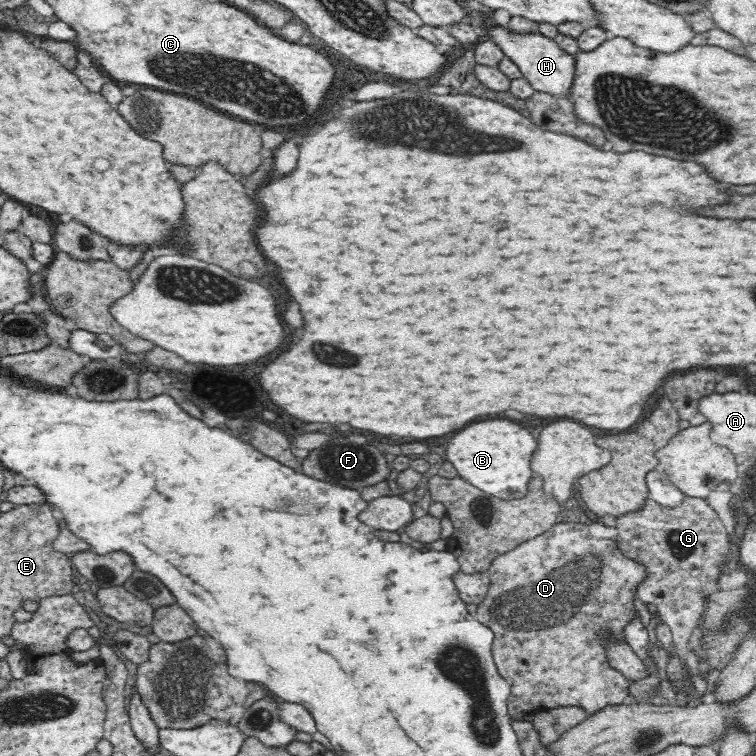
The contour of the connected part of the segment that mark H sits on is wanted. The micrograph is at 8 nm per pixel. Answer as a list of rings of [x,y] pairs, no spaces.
[[[488,23],[486,30],[488,34],[486,39],[495,41],[504,51],[505,56],[519,66],[523,77],[536,91],[547,92],[554,96],[556,94],[571,94],[577,71],[577,59],[572,53],[561,49],[554,39],[544,36],[540,32],[518,35],[518,33],[508,31],[506,27],[492,23]]]

